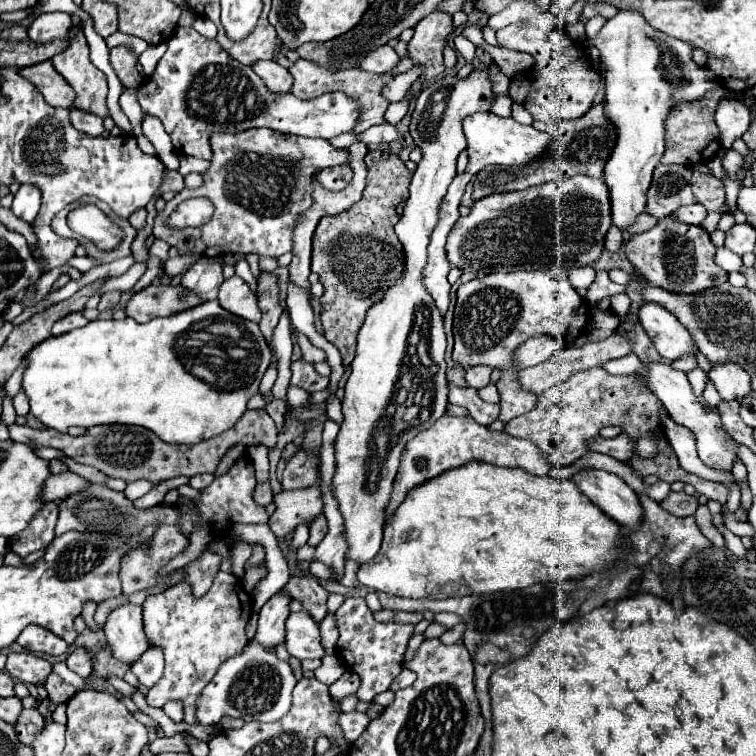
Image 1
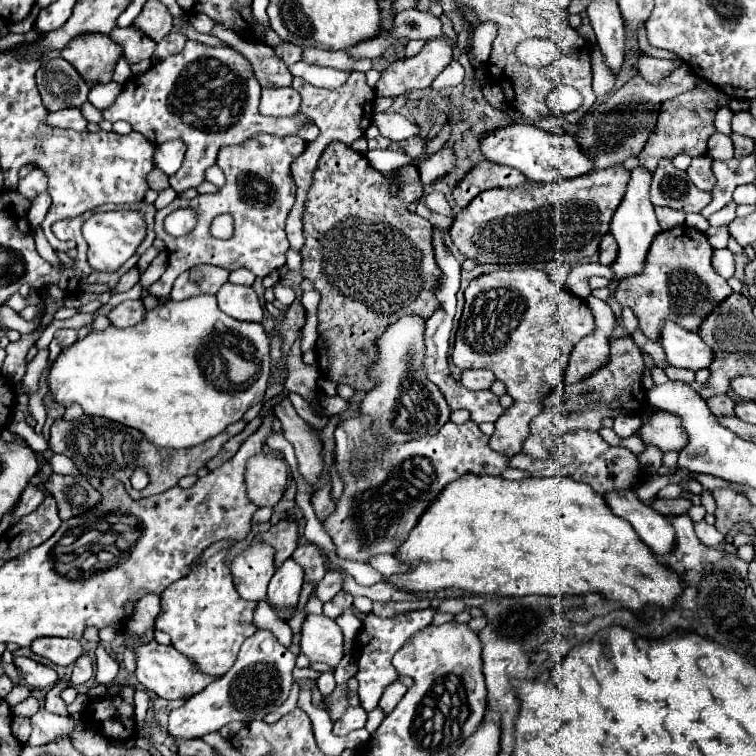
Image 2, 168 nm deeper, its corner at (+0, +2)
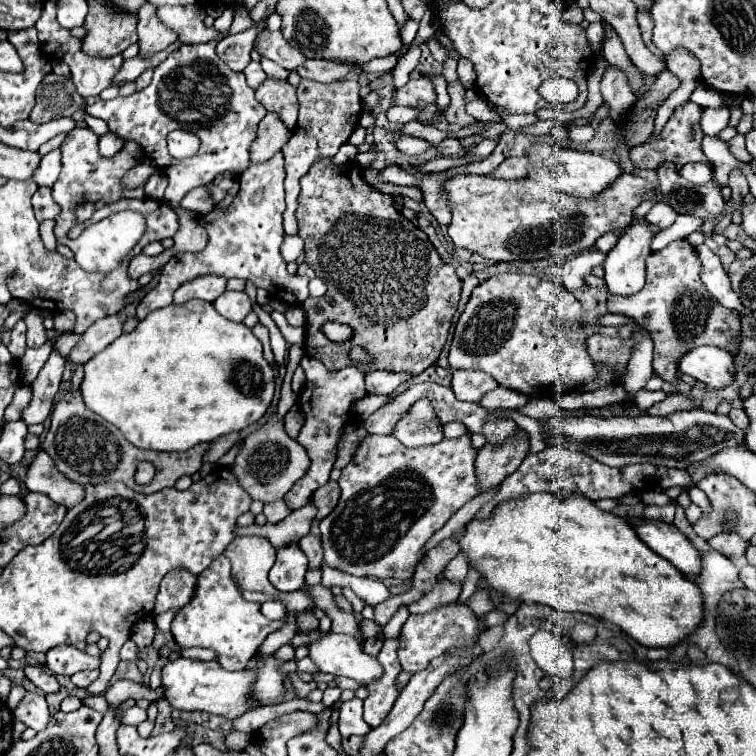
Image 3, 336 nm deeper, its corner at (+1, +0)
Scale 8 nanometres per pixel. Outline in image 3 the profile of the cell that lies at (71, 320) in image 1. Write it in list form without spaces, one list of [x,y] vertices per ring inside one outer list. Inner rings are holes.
[[[52,346],[50,358],[46,360],[44,368],[40,370],[38,378],[32,384],[32,402],[28,404],[28,408],[22,414],[22,420],[26,424],[44,422],[46,416],[50,414],[54,394],[58,392],[58,386],[62,380],[64,364],[66,364],[66,358],[56,350],[56,346]]]

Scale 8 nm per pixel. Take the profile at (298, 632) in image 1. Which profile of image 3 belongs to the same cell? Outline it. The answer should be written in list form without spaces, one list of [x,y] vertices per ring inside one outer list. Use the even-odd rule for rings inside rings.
[[[332,630],[322,632],[320,638],[308,646],[308,656],[320,672],[348,676],[362,686],[374,678],[380,678],[382,674],[376,658],[364,654],[356,638],[348,634],[336,634]]]

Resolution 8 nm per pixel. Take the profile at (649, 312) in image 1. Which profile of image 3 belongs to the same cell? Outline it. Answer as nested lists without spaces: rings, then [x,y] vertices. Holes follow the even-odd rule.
[[[698,346],[696,350],[690,350],[680,358],[678,372],[690,374],[706,386],[722,388],[732,382],[736,366],[732,354],[728,354],[726,350]]]

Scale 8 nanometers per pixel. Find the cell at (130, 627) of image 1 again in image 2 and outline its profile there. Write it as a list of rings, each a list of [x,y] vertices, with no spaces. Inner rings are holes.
[[[157,642],[149,644],[139,644],[137,646],[137,670],[135,670],[137,680],[151,692],[155,692],[163,700],[187,700],[189,696],[195,696],[201,692],[201,688],[207,688],[213,676],[201,672],[187,656],[177,652],[173,646],[161,646]]]

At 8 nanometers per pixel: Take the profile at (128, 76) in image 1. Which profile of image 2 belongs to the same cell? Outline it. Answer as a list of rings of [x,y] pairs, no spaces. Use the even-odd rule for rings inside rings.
[[[131,26],[129,28],[115,28],[111,32],[111,38],[123,46],[125,58],[129,64],[135,64],[145,58],[153,58],[153,52],[157,46],[157,42],[149,40],[149,36],[145,36],[145,32],[131,28]]]

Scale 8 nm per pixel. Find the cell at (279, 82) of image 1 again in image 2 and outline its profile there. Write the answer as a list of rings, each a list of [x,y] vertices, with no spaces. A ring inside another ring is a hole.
[[[263,88],[259,112],[263,116],[293,116],[299,112],[301,96],[289,88]]]

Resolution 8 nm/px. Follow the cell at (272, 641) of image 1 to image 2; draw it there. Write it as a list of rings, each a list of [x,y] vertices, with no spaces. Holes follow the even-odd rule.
[[[285,560],[275,568],[275,574],[269,582],[269,604],[277,608],[297,606],[299,592],[303,584],[303,568],[295,560]]]

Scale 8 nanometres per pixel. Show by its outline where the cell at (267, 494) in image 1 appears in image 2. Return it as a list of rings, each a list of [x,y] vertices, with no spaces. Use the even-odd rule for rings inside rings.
[[[259,452],[247,460],[245,484],[249,500],[273,508],[287,488],[287,462],[275,454]]]

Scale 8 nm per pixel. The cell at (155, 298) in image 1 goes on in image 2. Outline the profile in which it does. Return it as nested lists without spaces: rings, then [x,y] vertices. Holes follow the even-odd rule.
[[[125,300],[107,314],[111,326],[115,326],[115,328],[135,326],[137,322],[143,320],[143,316],[145,316],[145,308],[143,308],[141,300]]]

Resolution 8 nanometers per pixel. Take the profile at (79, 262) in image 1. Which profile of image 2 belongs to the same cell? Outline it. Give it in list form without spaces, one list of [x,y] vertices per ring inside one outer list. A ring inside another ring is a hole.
[[[33,168],[25,178],[19,180],[19,188],[17,188],[25,198],[33,200],[37,194],[47,190],[47,178],[45,172],[41,172],[41,168]]]

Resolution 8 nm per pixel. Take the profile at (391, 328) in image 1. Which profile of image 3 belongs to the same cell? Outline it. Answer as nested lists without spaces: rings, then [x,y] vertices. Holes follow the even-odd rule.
[[[420,398],[410,406],[406,414],[400,416],[394,436],[408,448],[416,448],[422,444],[436,444],[444,438],[442,424],[436,420],[436,410],[428,398]]]

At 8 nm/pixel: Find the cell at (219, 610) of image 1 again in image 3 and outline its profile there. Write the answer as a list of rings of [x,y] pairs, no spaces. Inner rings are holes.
[[[224,554],[212,560],[212,564],[198,576],[194,598],[178,610],[172,620],[172,636],[180,648],[210,648],[218,656],[218,664],[224,670],[244,670],[248,660],[254,656],[264,638],[278,630],[282,620],[270,622],[262,616],[260,604],[246,602],[240,596],[236,582],[230,576],[230,562]]]

